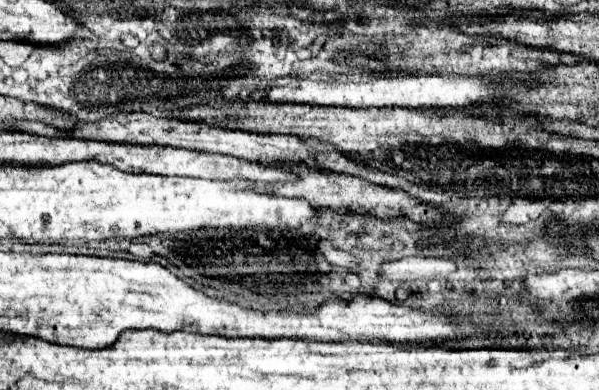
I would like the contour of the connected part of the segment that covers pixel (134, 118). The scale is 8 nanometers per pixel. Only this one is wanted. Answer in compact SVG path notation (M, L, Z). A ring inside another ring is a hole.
M115 113L105 117L97 123L79 123L71 133L57 131L55 127L49 129L49 125L37 123L37 121L21 121L17 131L25 133L37 133L37 135L51 135L51 137L77 137L77 139L97 139L97 141L109 141L109 143L157 143L157 145L171 145L171 147L183 147L183 149L195 149L195 151L207 151L207 153L223 153L233 155L247 161L303 161L305 143L299 137L291 135L257 135L257 133L245 133L245 131L229 131L221 127L209 127L207 123L193 123L193 121L177 121L167 117L155 117L149 113Z

